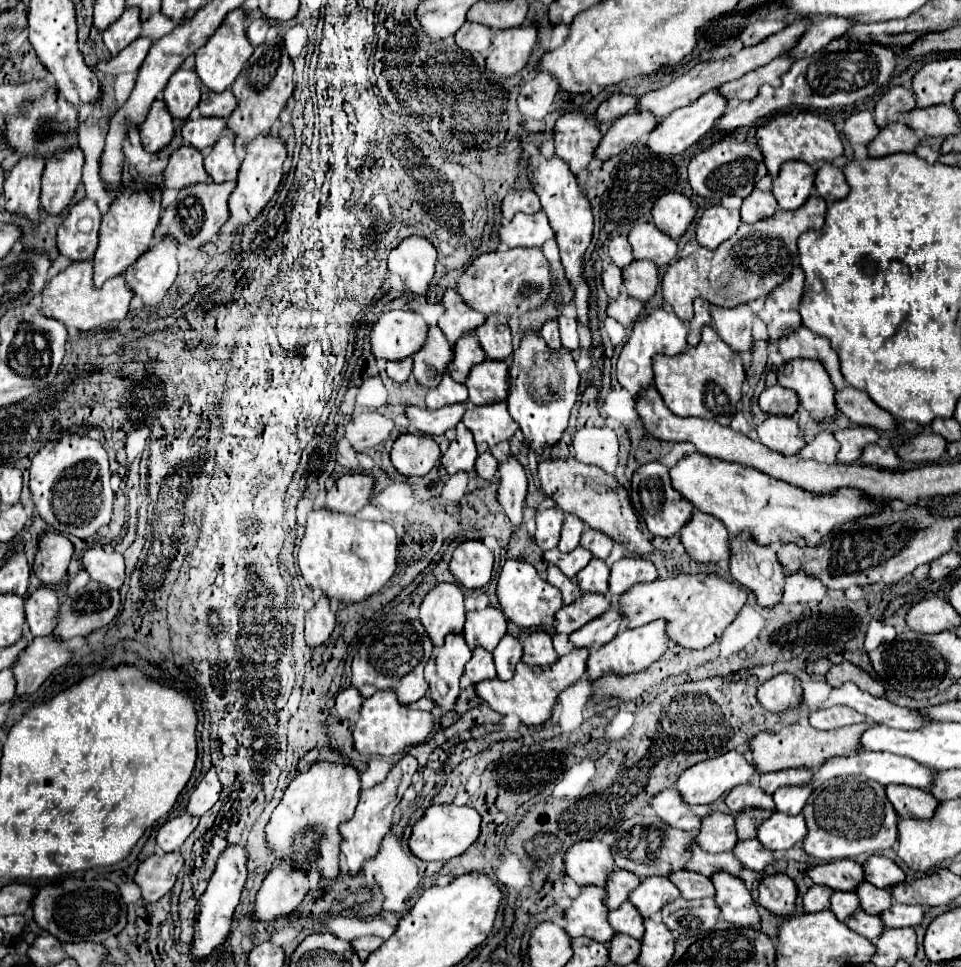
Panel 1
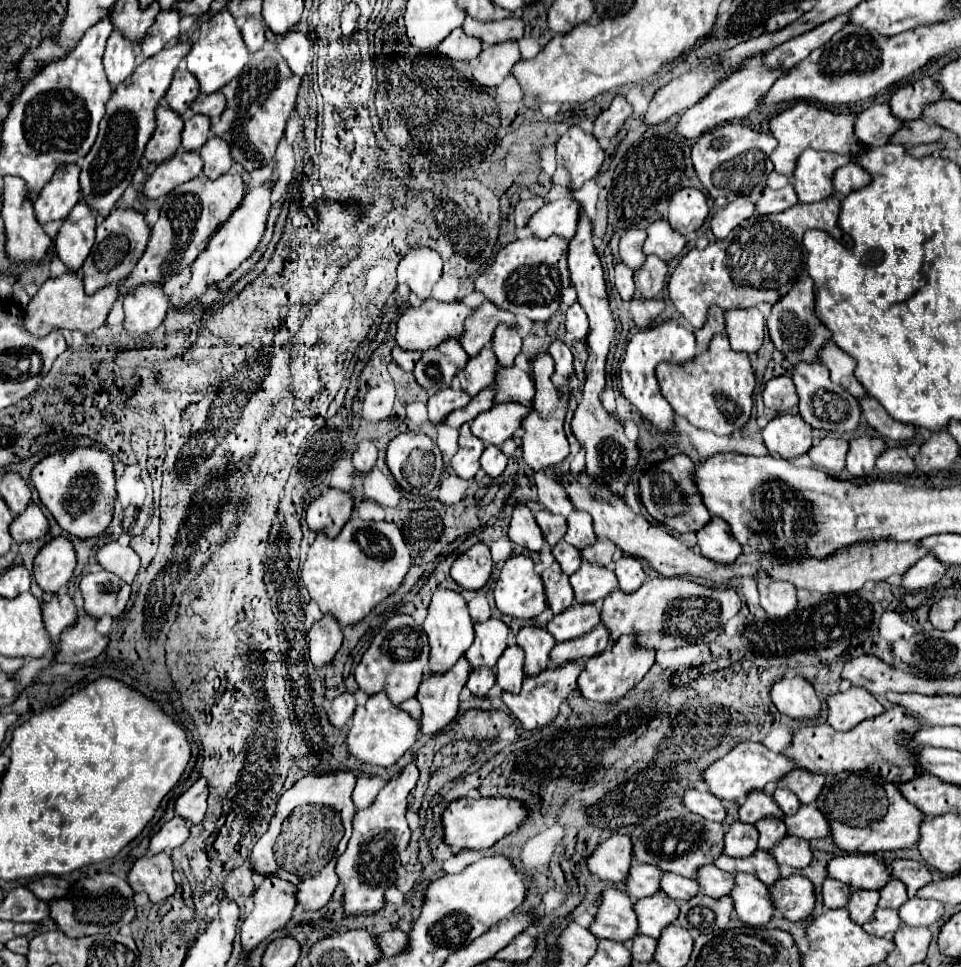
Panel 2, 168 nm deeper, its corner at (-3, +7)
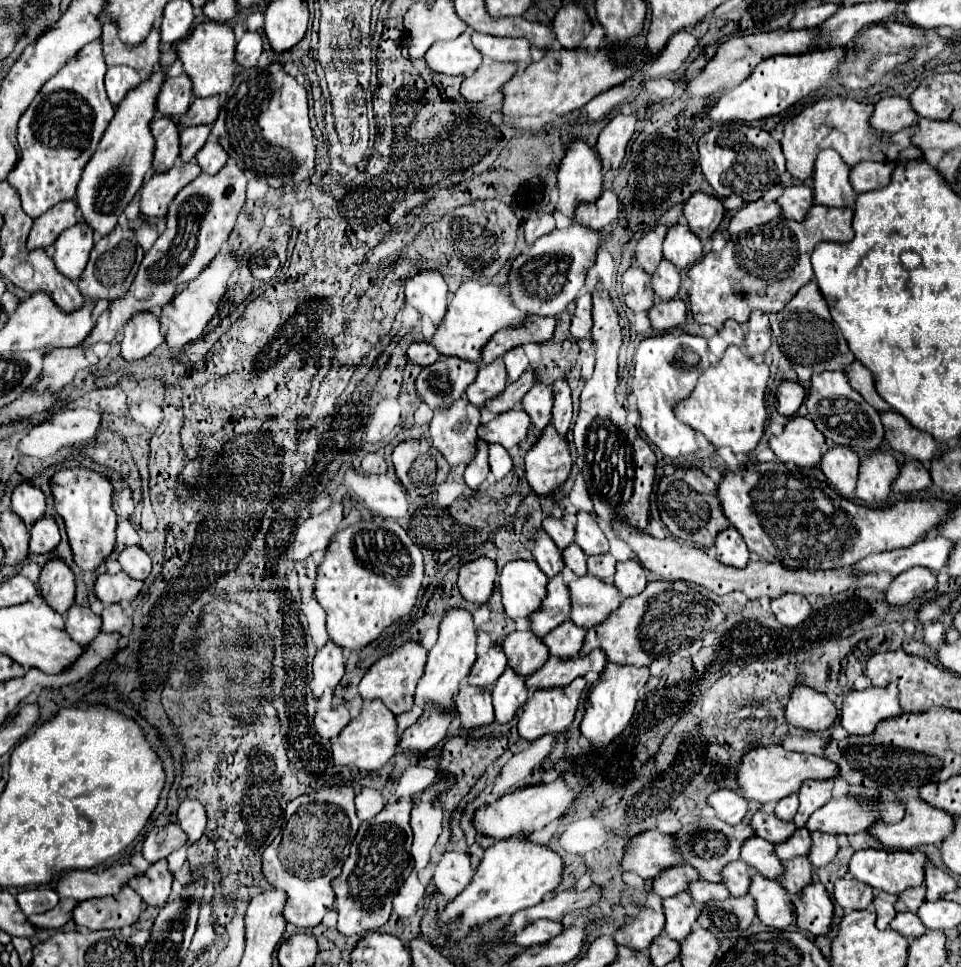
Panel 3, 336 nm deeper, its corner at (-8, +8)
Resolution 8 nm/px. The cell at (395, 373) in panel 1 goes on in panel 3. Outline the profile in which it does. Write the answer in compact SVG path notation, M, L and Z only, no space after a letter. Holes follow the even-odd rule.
M414 342L410 348L408 348L408 358L414 362L414 364L420 364L420 366L430 366L434 364L440 354L428 344L428 342Z

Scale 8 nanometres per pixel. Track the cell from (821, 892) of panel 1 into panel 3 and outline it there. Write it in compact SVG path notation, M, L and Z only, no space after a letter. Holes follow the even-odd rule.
M840 878L834 884L834 900L846 910L864 910L870 908L874 898L874 892L870 886L864 886L862 882L856 880L846 880Z

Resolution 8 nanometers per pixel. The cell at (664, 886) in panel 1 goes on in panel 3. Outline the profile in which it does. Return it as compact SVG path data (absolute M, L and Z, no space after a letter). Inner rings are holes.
M698 880L698 882L690 882L688 886L688 894L694 898L694 902L698 904L704 904L708 900L724 900L728 898L728 890L722 886L722 884L714 884L714 882L704 882L704 880Z

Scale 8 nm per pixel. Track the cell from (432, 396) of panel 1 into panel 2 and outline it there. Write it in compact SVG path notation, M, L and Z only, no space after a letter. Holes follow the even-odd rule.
M443 389L429 397L429 421L441 425L451 411L465 407L469 401L471 397L463 389Z

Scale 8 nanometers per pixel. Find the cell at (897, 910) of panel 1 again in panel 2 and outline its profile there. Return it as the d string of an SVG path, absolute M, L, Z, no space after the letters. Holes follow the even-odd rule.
M919 897L909 899L899 909L899 917L903 919L903 923L911 927L929 927L937 923L943 915L945 915L943 903L933 899L919 899Z

